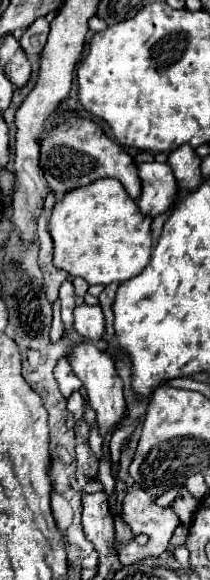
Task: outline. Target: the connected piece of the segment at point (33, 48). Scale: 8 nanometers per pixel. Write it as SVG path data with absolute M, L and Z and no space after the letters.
M39 17L39 19L33 21L33 25L29 25L29 27L25 29L25 33L21 35L21 39L19 39L21 49L25 49L27 55L39 55L41 49L45 47L47 35L49 35L49 21L47 21L45 17Z

